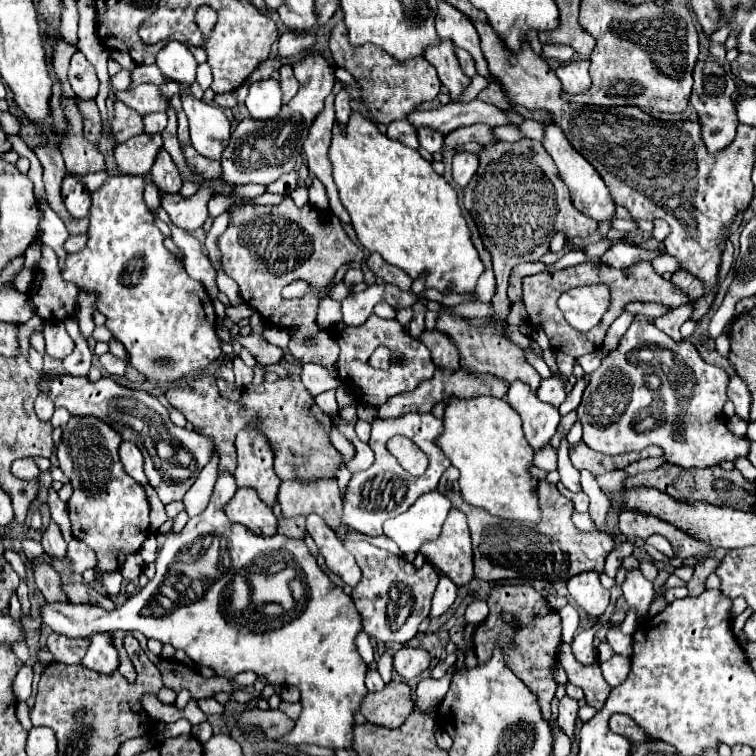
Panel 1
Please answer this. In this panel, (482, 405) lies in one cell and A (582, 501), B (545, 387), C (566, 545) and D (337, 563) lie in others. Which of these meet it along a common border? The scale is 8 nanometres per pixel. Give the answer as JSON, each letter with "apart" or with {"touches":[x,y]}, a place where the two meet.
{"A":"apart","B":"apart","C":{"touches":[469,503]},"D":"apart"}

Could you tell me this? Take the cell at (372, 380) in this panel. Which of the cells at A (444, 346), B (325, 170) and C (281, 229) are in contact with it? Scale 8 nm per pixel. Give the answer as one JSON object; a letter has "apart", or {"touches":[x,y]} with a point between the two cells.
{"A":{"touches":[428,351]},"B":"apart","C":{"touches":[339,349]}}

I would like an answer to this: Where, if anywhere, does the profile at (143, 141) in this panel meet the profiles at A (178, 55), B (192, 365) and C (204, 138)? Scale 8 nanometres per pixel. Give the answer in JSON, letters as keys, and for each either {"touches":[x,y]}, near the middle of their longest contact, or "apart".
{"A":"apart","B":{"touches":[128,174]},"C":"apart"}

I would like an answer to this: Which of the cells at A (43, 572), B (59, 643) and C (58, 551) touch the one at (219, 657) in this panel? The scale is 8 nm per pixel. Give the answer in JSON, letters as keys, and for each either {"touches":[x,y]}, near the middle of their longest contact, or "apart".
{"A":{"touches":[59,601]},"B":{"touches":[70,636]},"C":"apart"}

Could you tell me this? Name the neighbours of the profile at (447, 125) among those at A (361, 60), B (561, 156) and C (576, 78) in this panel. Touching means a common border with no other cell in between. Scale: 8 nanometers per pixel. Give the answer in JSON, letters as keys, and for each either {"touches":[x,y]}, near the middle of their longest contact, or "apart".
{"A":{"touches":[411,112]},"B":"apart","C":"apart"}

